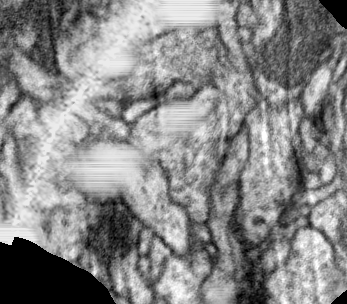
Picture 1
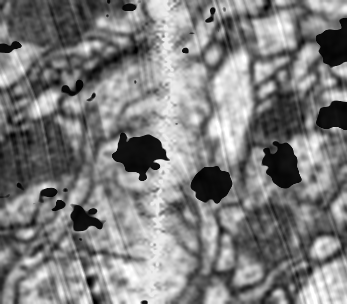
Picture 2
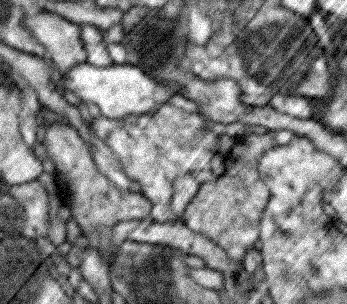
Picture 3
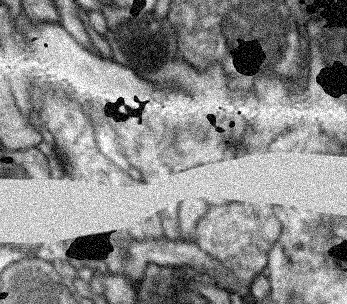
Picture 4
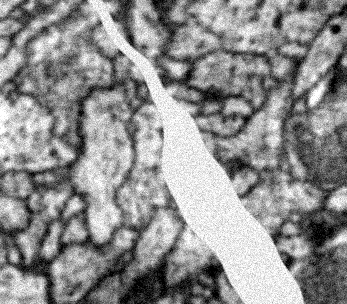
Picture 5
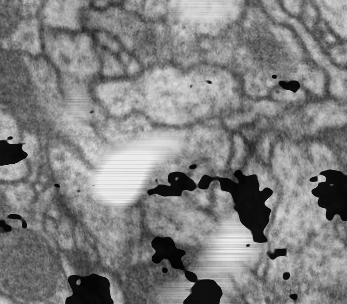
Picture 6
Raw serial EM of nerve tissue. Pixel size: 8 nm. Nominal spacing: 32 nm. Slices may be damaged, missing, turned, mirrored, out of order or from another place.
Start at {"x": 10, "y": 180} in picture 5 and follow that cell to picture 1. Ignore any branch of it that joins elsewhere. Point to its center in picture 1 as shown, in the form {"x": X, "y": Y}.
{"x": 93, "y": 265}

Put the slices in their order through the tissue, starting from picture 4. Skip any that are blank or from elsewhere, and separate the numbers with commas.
4, 3, 2, 1, 6, 5

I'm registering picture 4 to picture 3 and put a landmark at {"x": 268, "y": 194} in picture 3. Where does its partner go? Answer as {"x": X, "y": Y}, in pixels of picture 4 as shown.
{"x": 280, "y": 227}

